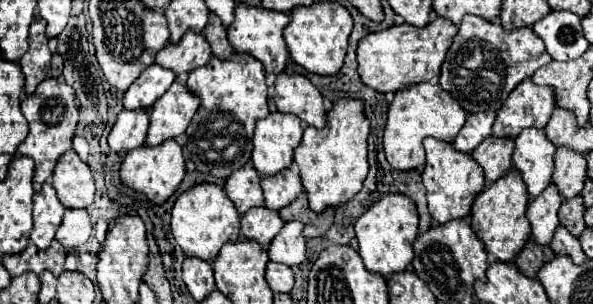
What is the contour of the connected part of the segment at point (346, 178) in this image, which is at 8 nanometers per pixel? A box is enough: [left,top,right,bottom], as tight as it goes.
[294,97,370,213]

